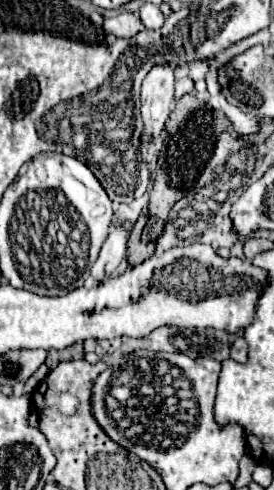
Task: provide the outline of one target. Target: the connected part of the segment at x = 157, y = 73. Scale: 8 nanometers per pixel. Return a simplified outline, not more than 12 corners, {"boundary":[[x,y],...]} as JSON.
{"boundary":[[174,67],[142,83],[142,119],[156,137],[174,107]]}

